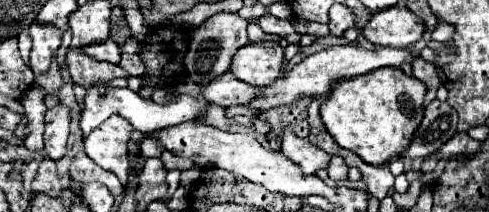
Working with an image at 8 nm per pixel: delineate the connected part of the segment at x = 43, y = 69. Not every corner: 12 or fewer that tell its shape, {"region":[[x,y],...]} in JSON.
{"region":[[32,23],[28,67],[44,95],[62,89],[62,31]]}

